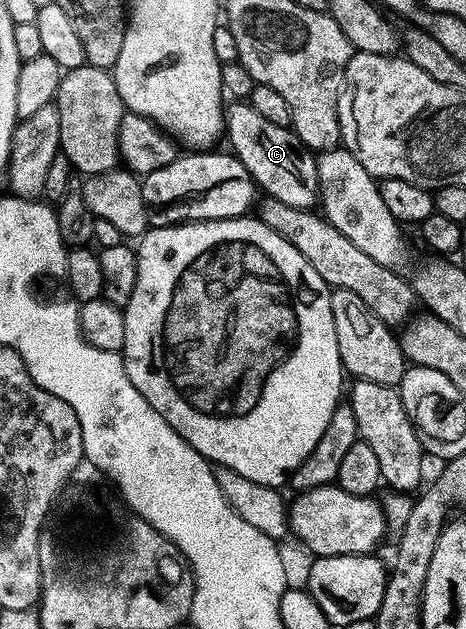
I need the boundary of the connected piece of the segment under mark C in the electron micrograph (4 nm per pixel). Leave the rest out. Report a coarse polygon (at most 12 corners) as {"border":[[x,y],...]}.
{"border":[[237,99],[228,148],[262,194],[318,204],[317,157]]}

